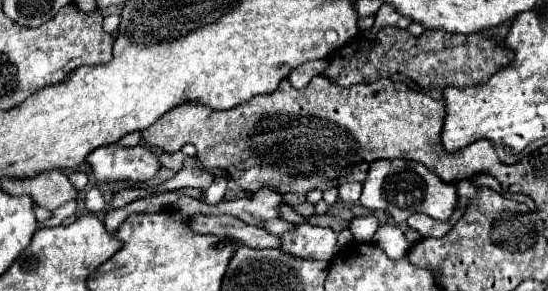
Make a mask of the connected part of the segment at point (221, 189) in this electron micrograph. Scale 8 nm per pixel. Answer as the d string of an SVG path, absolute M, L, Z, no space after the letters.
M215 177L215 181L199 195L199 201L205 201L207 205L217 205L225 199L227 193L227 177Z

